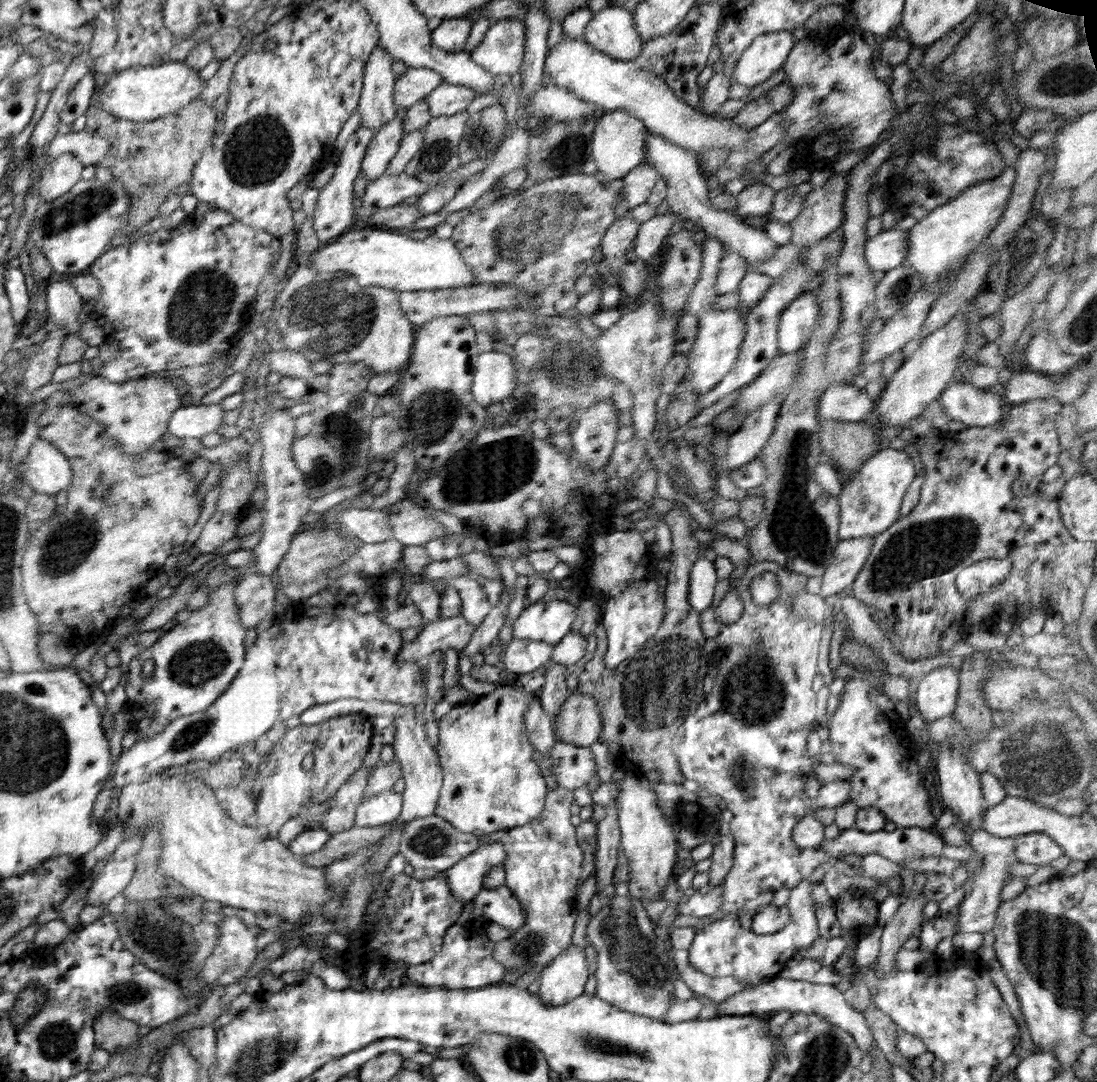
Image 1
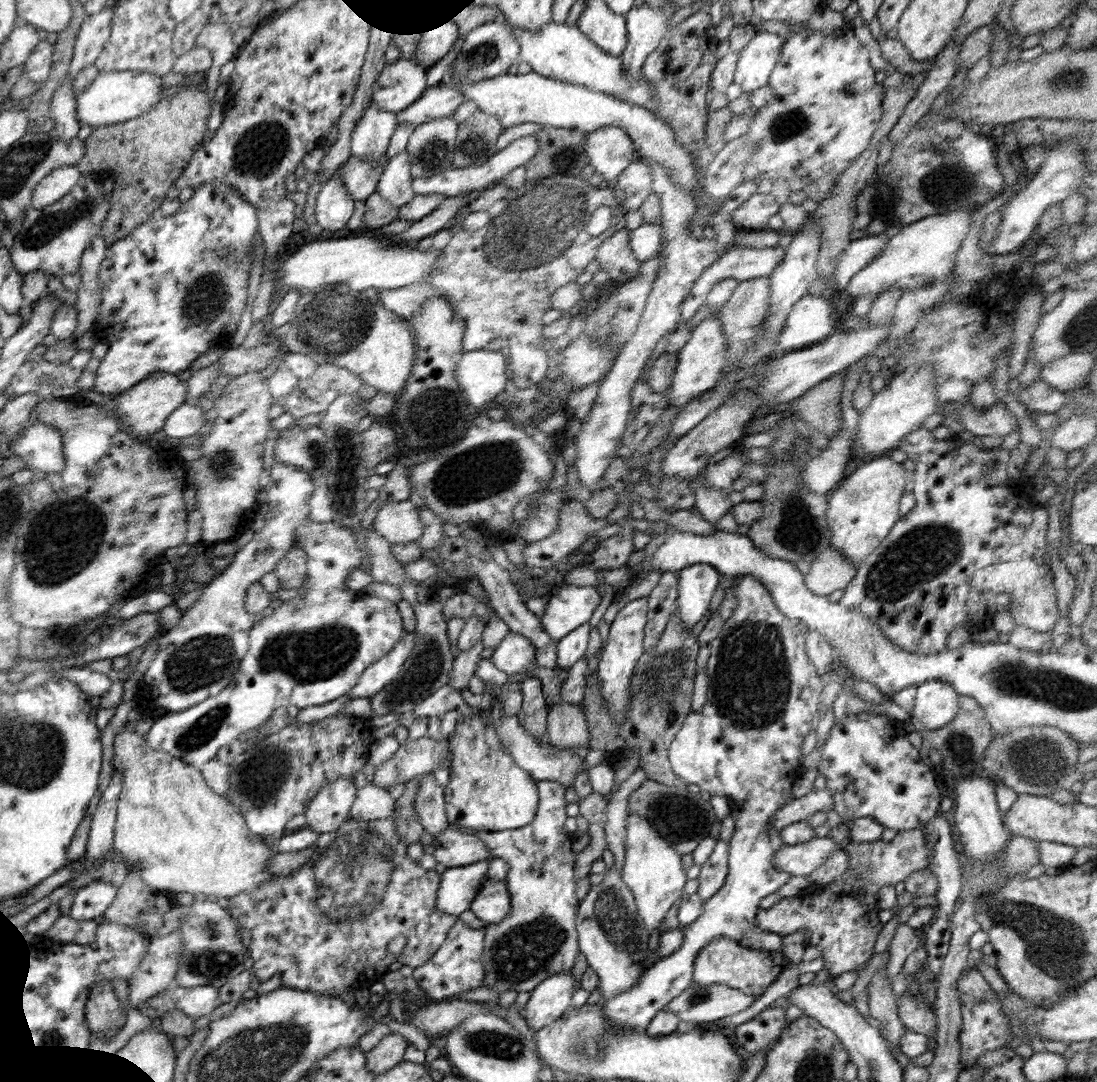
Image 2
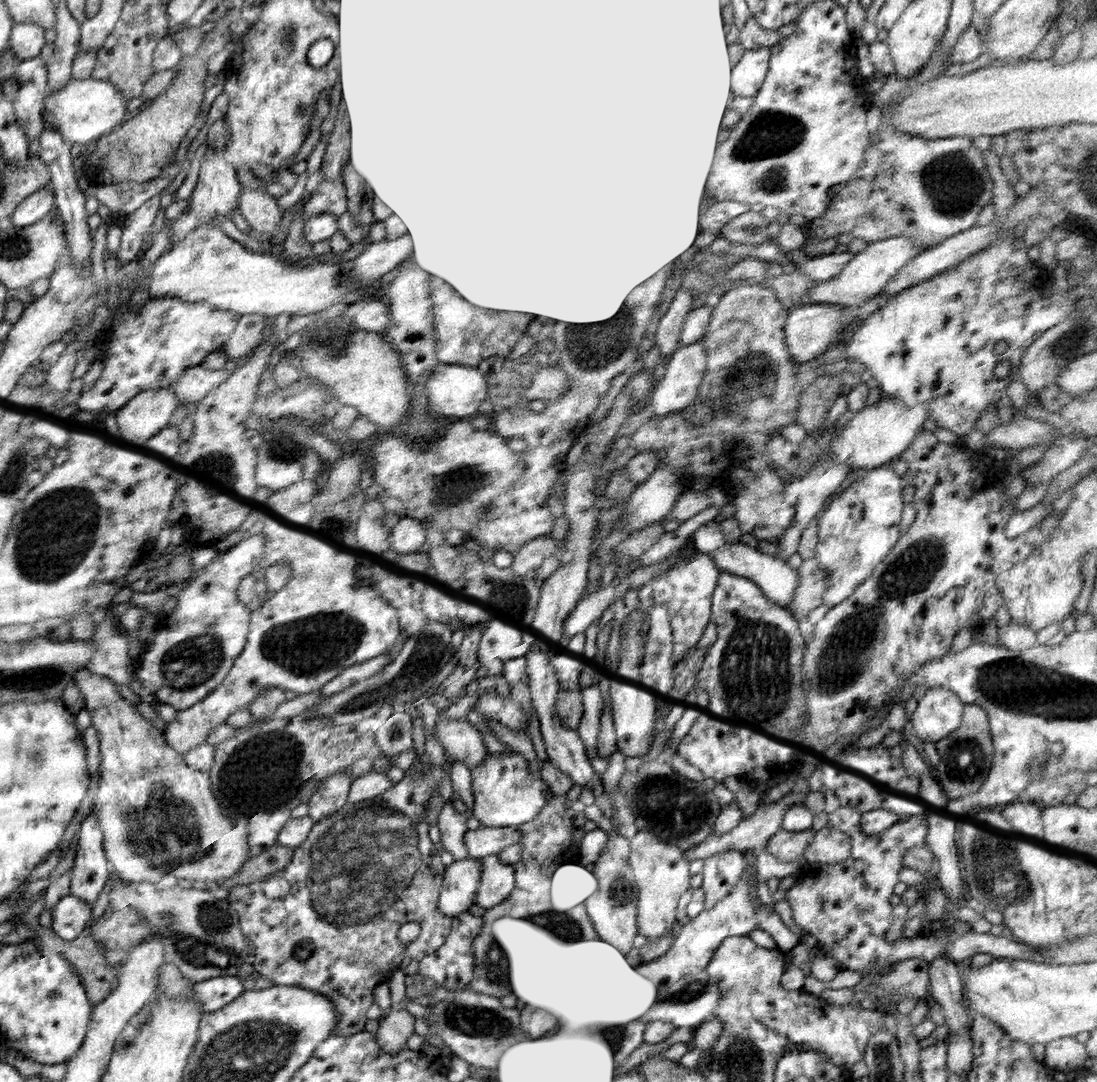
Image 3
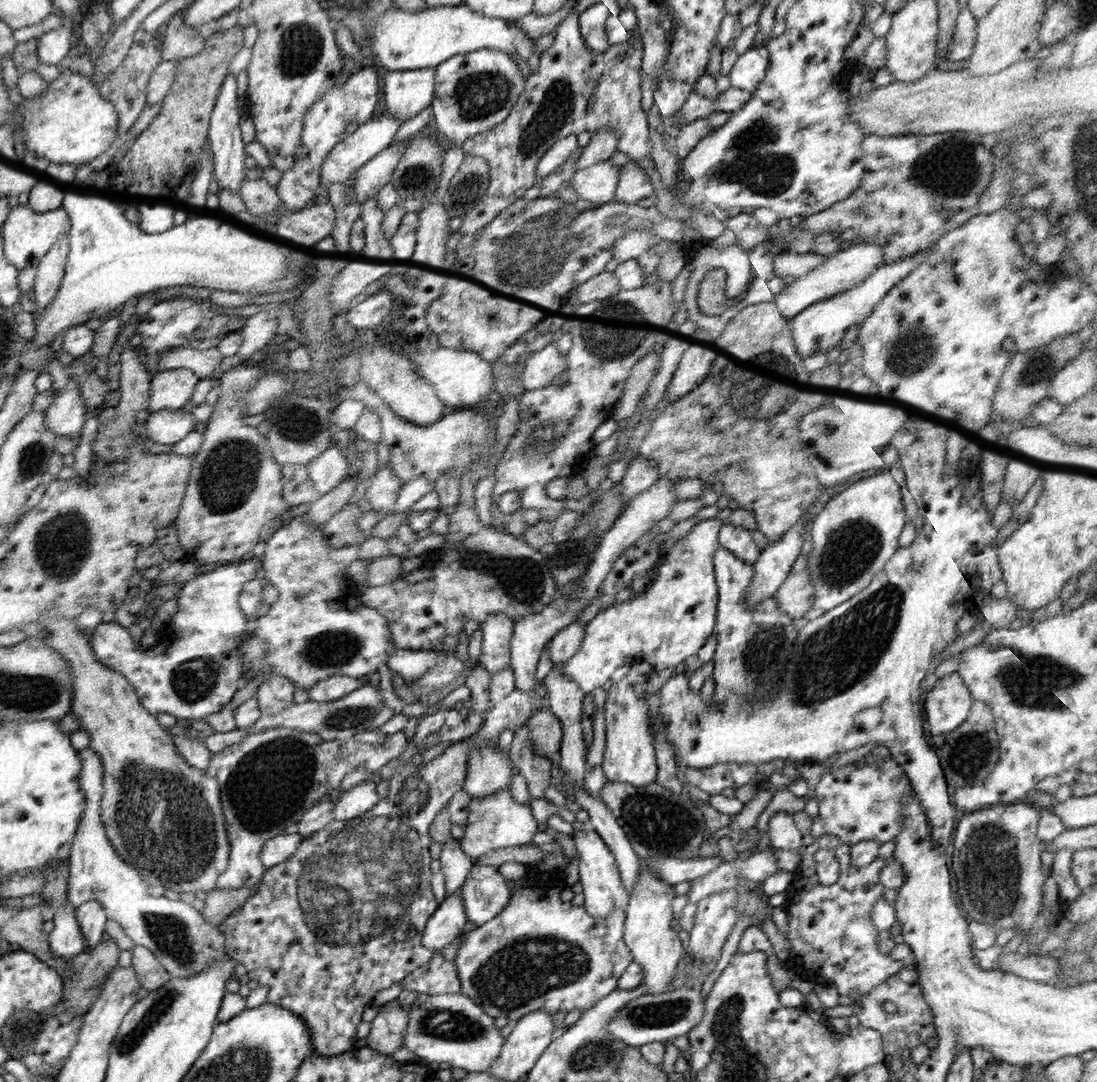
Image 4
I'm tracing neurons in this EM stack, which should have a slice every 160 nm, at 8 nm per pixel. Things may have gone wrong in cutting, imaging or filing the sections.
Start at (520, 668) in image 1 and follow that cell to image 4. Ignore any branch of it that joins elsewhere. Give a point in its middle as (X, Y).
(496, 632)

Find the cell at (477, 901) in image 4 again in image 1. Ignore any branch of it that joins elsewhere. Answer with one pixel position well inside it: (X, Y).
(501, 906)

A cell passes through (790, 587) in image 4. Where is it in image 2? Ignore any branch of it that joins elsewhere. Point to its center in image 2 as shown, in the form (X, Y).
(830, 571)

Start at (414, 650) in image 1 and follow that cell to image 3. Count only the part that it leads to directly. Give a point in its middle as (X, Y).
(347, 678)

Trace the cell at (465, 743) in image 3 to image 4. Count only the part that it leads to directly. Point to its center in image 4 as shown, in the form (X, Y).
(488, 770)

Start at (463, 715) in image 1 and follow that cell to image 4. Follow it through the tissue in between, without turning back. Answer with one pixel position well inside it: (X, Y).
(496, 821)

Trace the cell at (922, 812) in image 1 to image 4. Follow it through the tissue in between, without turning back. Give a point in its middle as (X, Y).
(859, 802)

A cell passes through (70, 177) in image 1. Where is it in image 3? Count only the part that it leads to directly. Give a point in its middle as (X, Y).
(35, 208)

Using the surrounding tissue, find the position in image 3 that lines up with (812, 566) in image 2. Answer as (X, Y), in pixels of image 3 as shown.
(815, 570)

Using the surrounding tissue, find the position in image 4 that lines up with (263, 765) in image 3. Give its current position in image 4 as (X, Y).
(274, 772)

